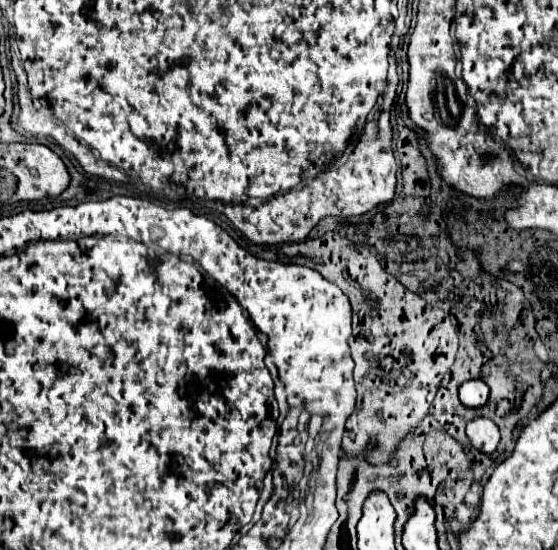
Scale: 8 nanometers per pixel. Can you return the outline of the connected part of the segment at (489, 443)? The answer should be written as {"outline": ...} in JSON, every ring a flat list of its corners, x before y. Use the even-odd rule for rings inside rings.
{"outline":[[477,417,467,423,467,437,473,447,491,455,499,445,499,429,487,417]]}

